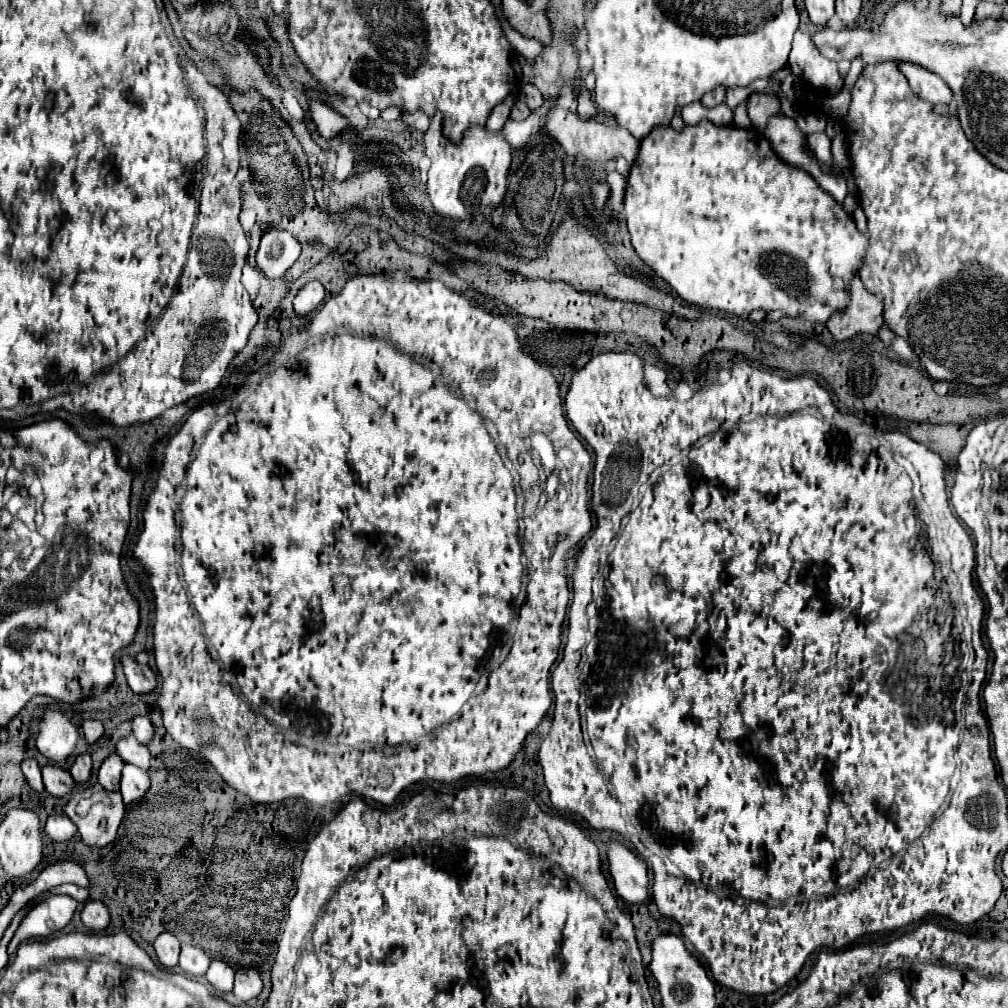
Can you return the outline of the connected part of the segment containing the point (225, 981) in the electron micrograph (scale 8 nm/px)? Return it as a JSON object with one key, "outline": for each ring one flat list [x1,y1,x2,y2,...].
{"outline":[[213,959,205,973,207,981,221,993,229,993,233,989,233,975,235,975,235,971,221,959]]}

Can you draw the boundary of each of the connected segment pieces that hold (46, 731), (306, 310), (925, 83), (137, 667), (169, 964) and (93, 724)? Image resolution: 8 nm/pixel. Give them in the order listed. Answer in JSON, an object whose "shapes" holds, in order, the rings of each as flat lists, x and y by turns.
{"shapes":[[[47,711,39,725,37,749,53,763,65,763,79,741,79,729,59,711]],[[309,281,293,299,293,309,297,315,309,315,311,311,315,311,319,307,319,303,325,297,325,289,319,281]],[[901,63,901,71,909,79,909,85,917,97,927,99,929,103,943,103,943,105,949,105,953,101,949,85,935,73,925,71,923,67,913,63]],[[123,657,121,663,123,663,123,671,127,675,127,683,133,693,145,695,157,687,157,675,149,665,141,665,131,657]],[[169,931,161,933,161,935,155,939,153,947,155,947,157,959,159,959,167,969,177,967,177,959,179,959,181,943,179,943,179,939,177,939,173,933,169,933]],[[91,719,91,721,83,721,81,729,83,729,83,735,85,735,85,741,87,741,87,743,99,741,99,739,103,737,103,733,105,733,103,723,101,723,101,721,93,721,93,719]]]}

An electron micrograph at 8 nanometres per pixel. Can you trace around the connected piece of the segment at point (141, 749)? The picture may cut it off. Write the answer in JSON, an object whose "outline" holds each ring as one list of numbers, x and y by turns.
{"outline":[[133,735,119,739,117,743,117,753,125,759,125,763,131,763,143,771,149,771,151,767,151,753,145,745,141,745,137,739,133,739]]}

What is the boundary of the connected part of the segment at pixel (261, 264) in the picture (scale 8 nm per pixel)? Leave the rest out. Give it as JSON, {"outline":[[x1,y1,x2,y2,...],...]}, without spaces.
{"outline":[[271,229,261,237,255,261,259,271,265,273,267,279,281,279,299,255,301,245,289,231]]}

